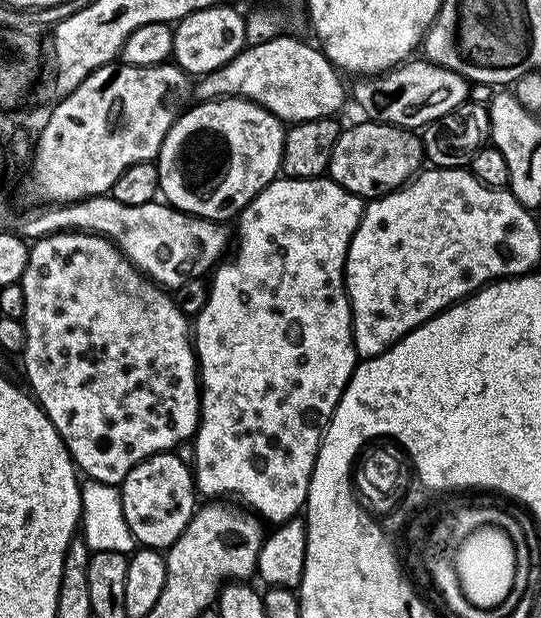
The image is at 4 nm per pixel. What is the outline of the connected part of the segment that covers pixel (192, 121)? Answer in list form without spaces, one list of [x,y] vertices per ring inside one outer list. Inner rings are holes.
[[[218,96],[215,102],[193,106],[179,113],[160,144],[156,159],[158,190],[175,209],[198,218],[218,220],[229,206],[234,212],[241,212],[267,184],[283,173],[282,153],[287,127],[275,114],[241,96]]]

